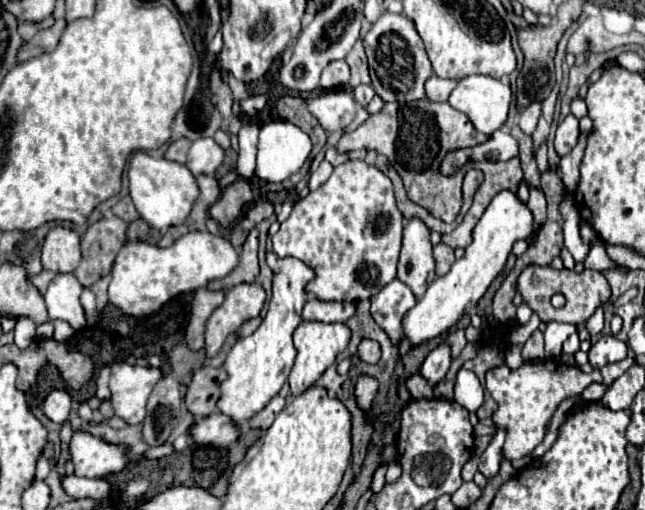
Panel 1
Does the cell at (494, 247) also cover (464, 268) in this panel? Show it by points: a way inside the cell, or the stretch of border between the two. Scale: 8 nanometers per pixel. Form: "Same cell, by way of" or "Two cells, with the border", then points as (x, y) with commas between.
Same cell, by way of (480, 260)

